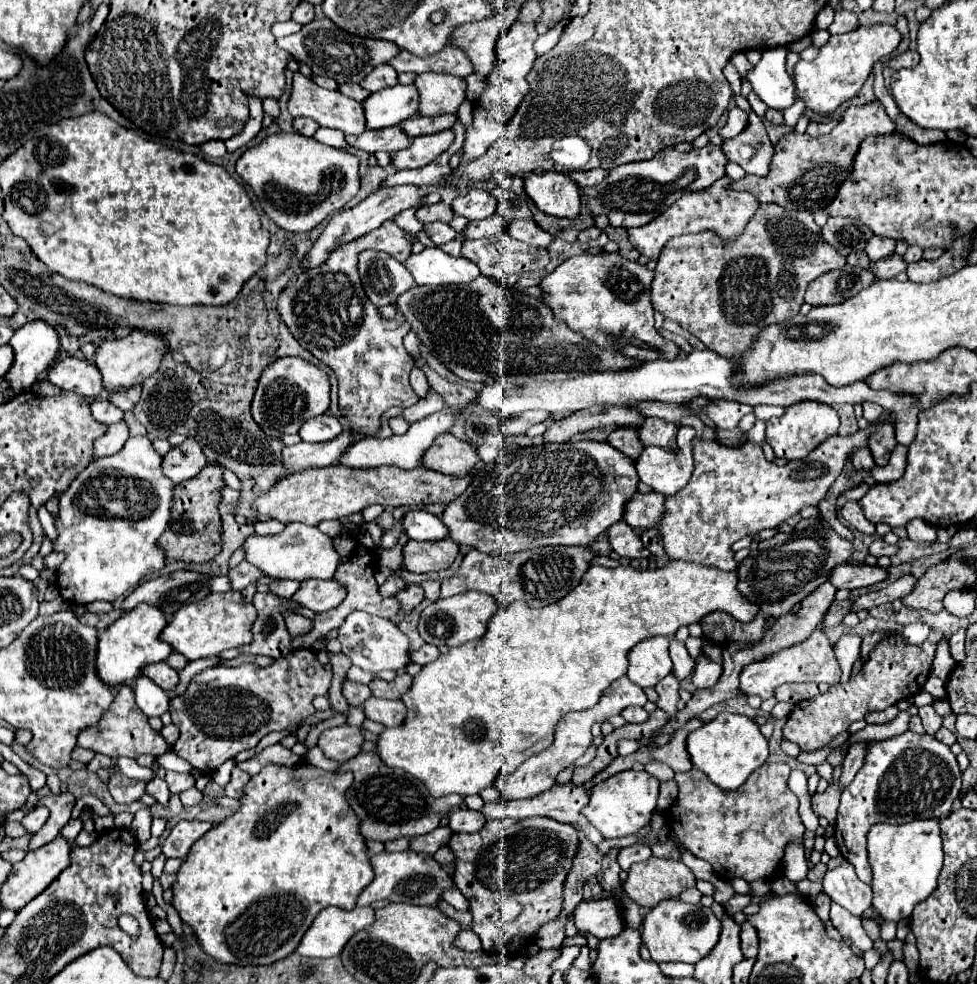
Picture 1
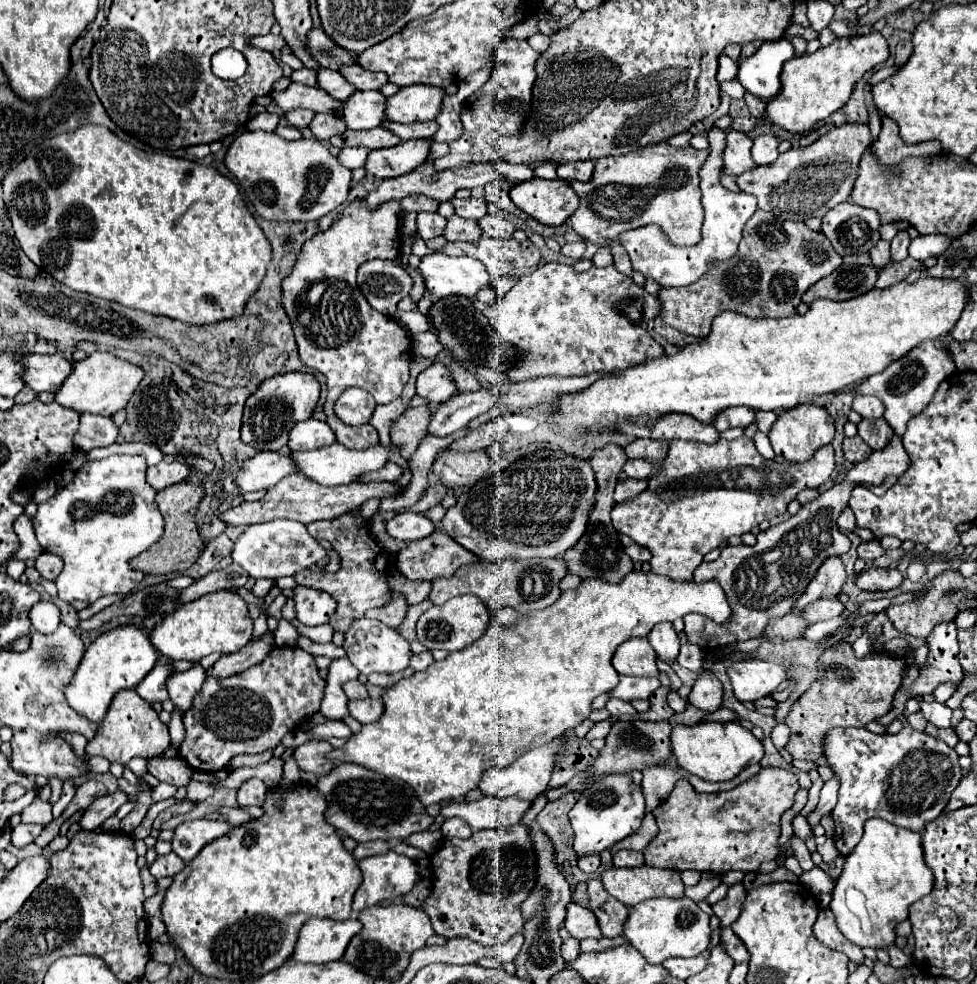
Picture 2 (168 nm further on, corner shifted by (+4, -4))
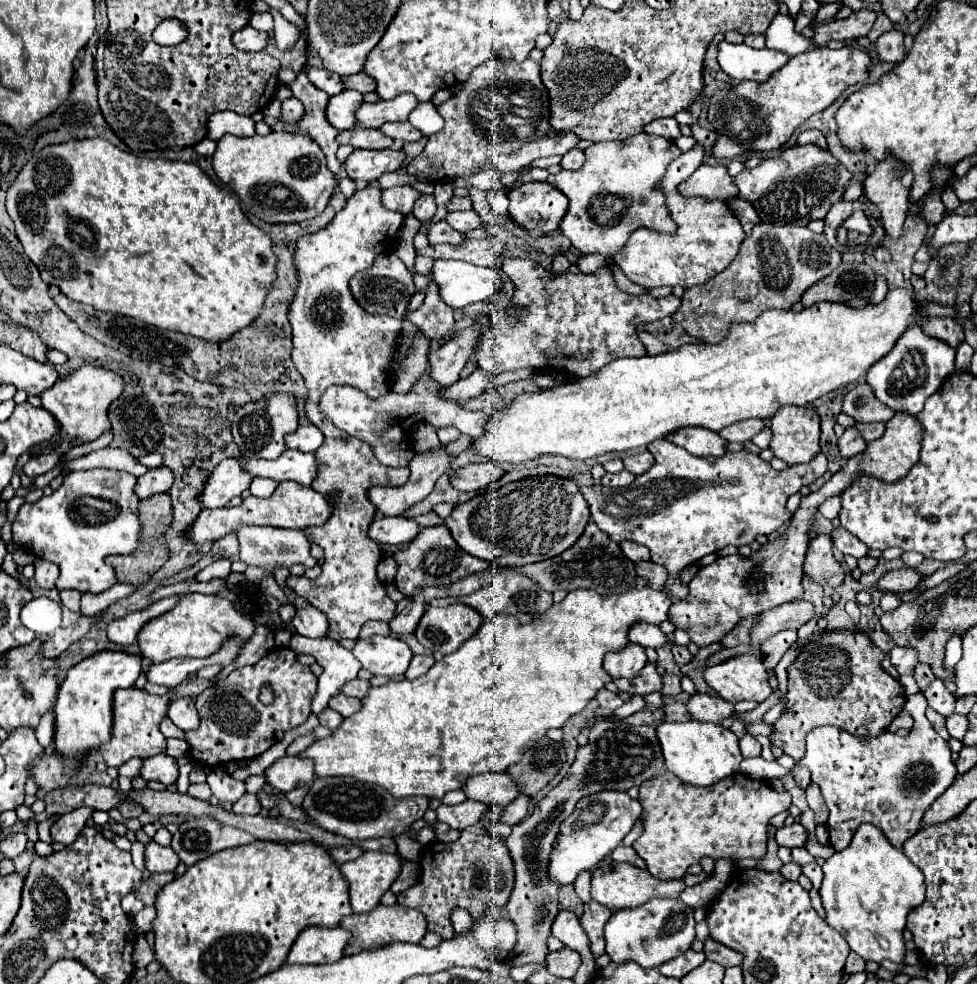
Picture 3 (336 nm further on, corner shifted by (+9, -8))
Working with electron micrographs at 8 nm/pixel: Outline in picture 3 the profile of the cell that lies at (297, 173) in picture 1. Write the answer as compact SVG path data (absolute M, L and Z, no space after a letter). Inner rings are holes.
M270 133L266 137L224 135L212 155L216 175L236 191L244 207L266 223L296 223L320 215L336 187L336 175L326 167L316 143L298 133Z

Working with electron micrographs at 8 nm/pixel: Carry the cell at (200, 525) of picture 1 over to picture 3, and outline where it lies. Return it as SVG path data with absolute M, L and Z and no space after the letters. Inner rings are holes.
M160 493L160 495L152 495L152 497L144 499L144 501L140 501L138 515L140 515L140 521L142 521L142 527L144 527L144 535L142 535L140 547L132 555L108 557L108 565L114 567L118 581L130 583L130 585L144 585L144 583L148 583L150 577L170 559L170 549L168 549L168 543L164 539L164 533L170 527L172 517L174 517L170 495L168 493Z

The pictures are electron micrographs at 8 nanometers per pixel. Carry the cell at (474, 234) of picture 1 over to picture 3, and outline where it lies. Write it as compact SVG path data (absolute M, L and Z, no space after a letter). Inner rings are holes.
M438 221L438 223L432 223L428 227L428 239L430 239L430 245L438 245L438 243L450 243L450 245L460 245L466 235L456 231L454 227L448 225L448 221Z

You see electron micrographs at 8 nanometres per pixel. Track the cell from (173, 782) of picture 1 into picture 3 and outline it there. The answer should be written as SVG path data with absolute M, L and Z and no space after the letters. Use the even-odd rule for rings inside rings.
M166 753L146 758L140 769L140 776L146 781L156 780L164 785L172 785L178 779L178 759Z

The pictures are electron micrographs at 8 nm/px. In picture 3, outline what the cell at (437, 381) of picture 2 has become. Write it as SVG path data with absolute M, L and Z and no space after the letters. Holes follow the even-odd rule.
M474 323L472 327L462 331L454 341L430 351L430 371L428 373L440 387L450 387L460 379L458 375L462 367L466 365L468 357L472 355L476 335L478 335L478 325Z

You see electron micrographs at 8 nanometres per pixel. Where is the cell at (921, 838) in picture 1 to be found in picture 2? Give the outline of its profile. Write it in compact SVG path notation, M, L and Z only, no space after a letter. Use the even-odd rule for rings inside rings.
M869 819L861 841L845 857L837 889L831 893L829 909L837 919L837 927L849 941L867 947L867 939L873 939L873 949L885 949L893 967L905 967L913 959L895 945L895 925L905 921L909 905L929 895L931 889L933 873L923 859L921 833L901 829L883 819Z

